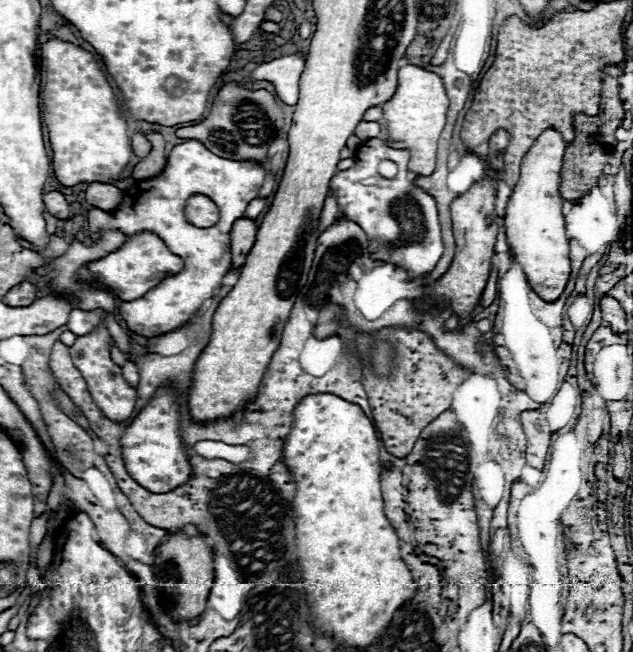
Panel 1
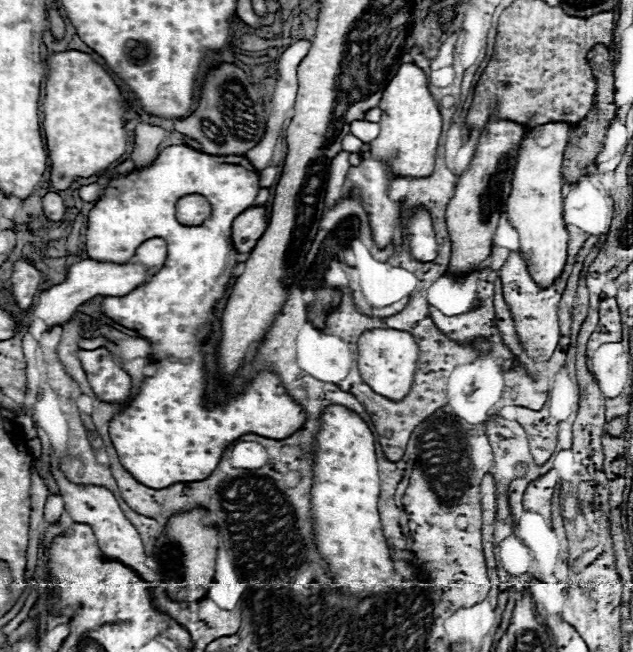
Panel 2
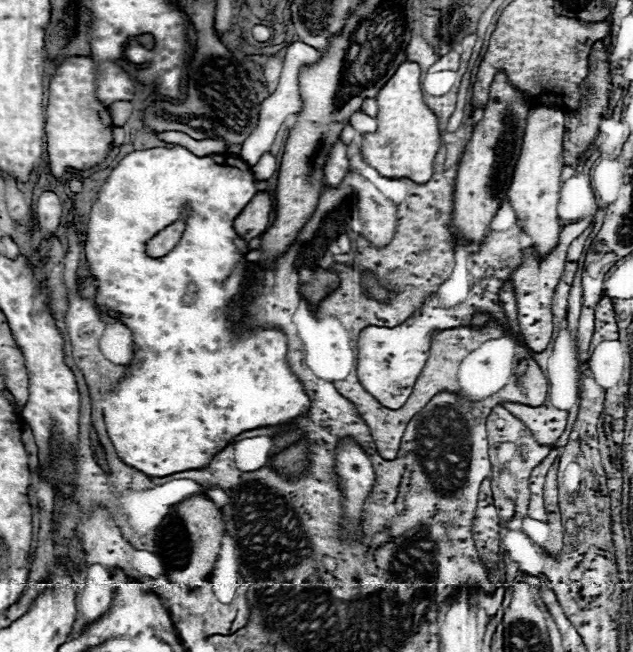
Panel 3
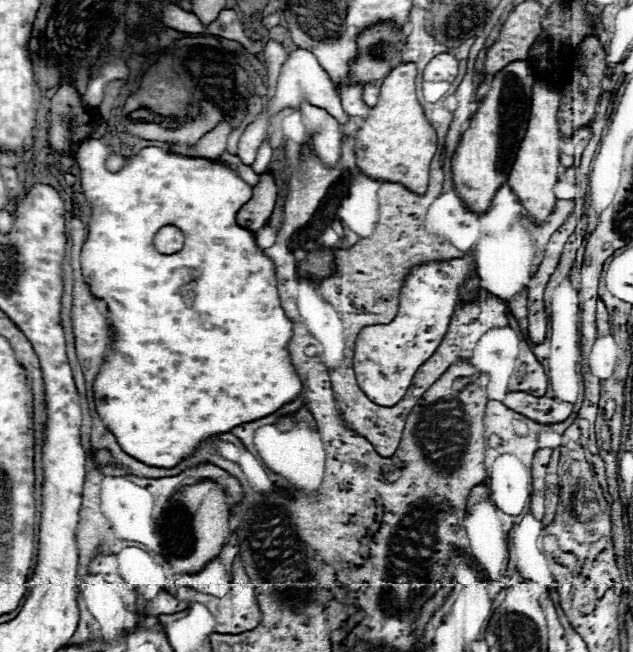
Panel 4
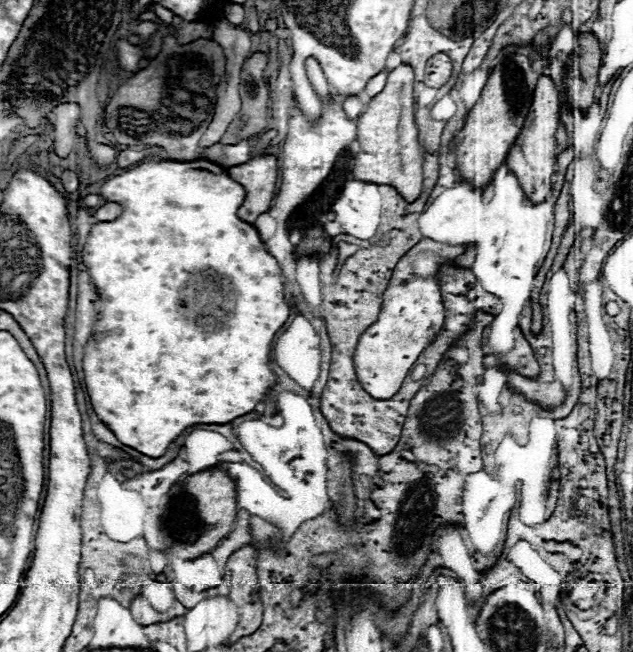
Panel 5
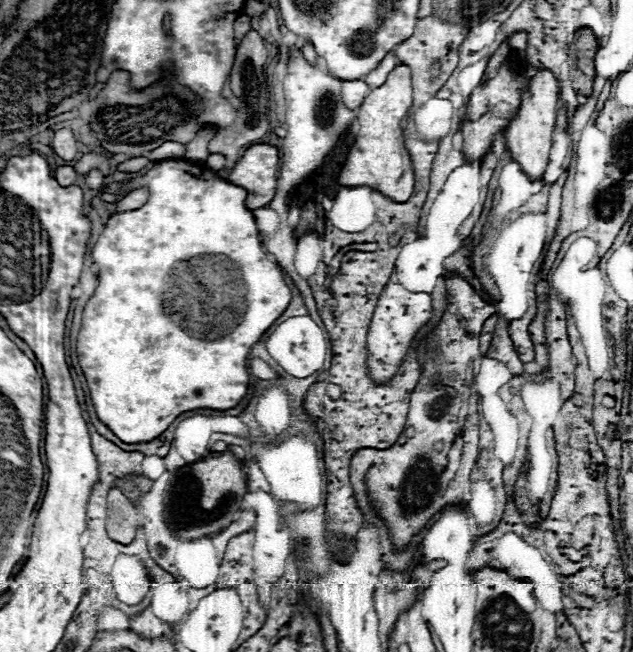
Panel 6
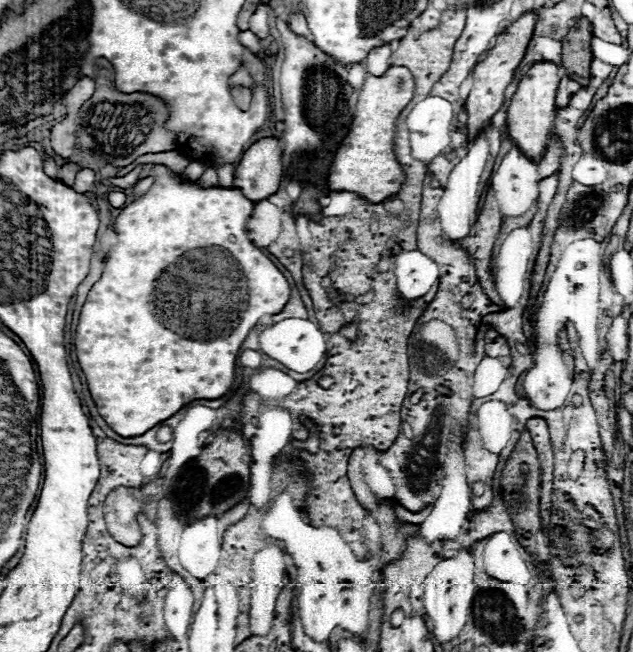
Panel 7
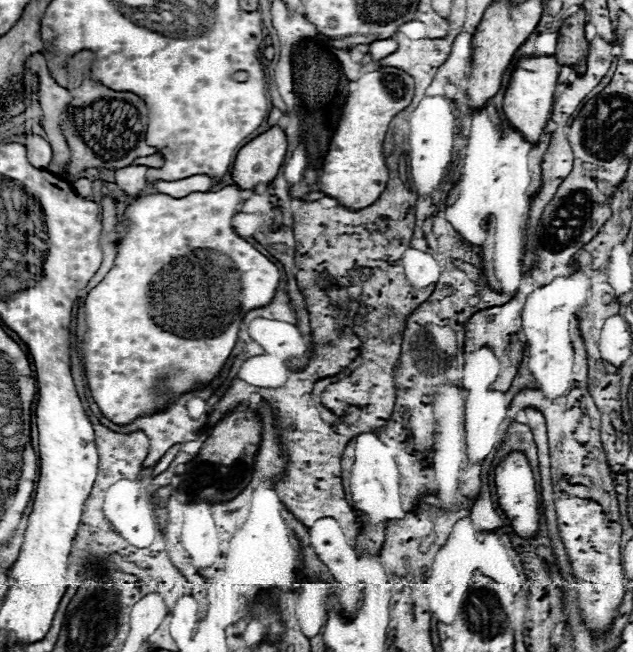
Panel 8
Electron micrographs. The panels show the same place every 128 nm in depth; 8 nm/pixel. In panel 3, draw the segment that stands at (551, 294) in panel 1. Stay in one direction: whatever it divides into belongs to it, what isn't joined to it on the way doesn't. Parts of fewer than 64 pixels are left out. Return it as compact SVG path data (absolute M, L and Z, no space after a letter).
M536 106L528 114L522 150L514 168L512 184L508 190L508 202L522 222L522 230L532 238L532 254L546 258L558 246L562 224L558 218L558 198L560 198L560 172L564 168L562 160L562 138L564 138L564 112L560 108Z

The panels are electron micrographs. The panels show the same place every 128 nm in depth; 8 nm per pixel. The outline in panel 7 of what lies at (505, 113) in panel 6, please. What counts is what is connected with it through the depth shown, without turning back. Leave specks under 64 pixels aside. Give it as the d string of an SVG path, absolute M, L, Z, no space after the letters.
M528 12L528 14L520 16L512 26L508 26L502 34L498 34L496 46L490 48L486 52L486 58L474 68L474 72L472 72L474 82L472 82L468 100L466 100L466 112L468 112L466 130L468 130L468 140L474 140L484 128L488 128L490 122L492 122L492 116L502 108L502 104L504 104L504 92L506 92L508 84L512 82L514 70L518 68L518 64L524 58L524 52L526 52L528 40L532 38L536 20L538 20L538 16L534 12Z

